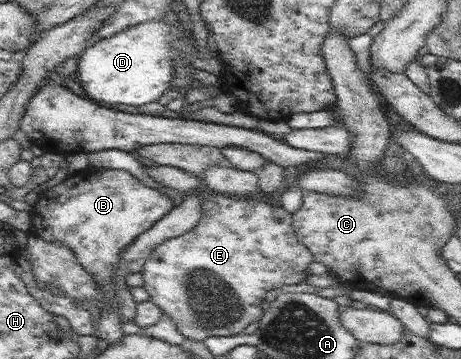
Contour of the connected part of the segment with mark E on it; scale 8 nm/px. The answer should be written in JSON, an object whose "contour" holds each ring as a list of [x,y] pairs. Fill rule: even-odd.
{"contour":[[[219,193],[205,197],[199,223],[191,231],[156,246],[145,261],[142,286],[186,338],[205,341],[209,336],[242,333],[249,324],[263,317],[261,303],[267,291],[306,281],[313,255],[299,242],[292,226],[292,213],[277,204],[277,197],[271,200],[260,194],[235,197]]]}

